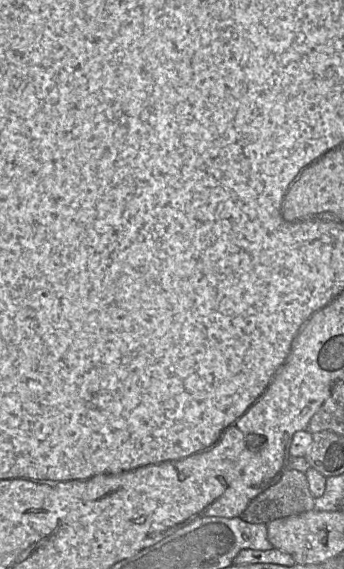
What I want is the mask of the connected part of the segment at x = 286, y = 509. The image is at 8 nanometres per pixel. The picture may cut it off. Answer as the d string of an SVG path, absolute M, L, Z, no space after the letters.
M286 469L273 486L256 496L240 515L248 523L269 522L314 509L315 498L310 492L305 474Z

